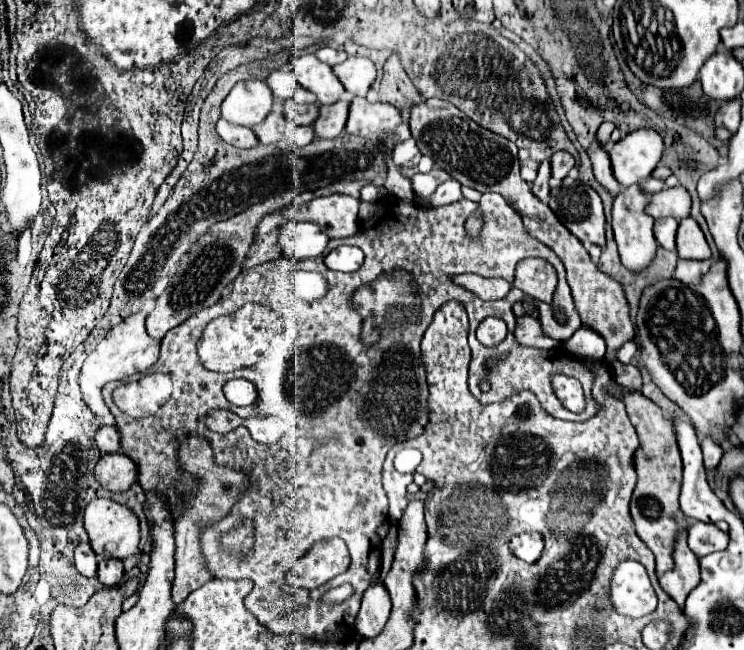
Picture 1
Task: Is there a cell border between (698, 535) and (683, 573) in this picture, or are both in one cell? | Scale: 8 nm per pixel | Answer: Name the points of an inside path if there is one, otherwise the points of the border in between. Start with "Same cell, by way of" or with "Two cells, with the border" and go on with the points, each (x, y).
Two cells, with the border (686, 532), (688, 534), (686, 540), (689, 549), (700, 560)

